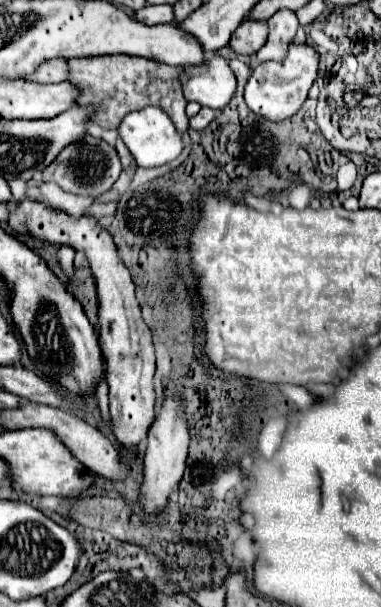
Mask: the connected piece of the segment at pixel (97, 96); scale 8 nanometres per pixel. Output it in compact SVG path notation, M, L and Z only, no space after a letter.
M127 54L75 58L75 60L67 60L67 66L69 66L67 82L79 90L77 104L101 106L101 110L91 116L91 122L96 128L91 129L94 132L88 132L91 136L114 146L118 137L119 122L123 120L125 114L133 110L141 110L145 106L157 106L169 114L179 134L183 134L185 146L189 144L187 116L185 116L187 100L183 96L181 84L177 88L177 74L181 74L183 68L177 70L175 66L169 66L169 64L161 64L161 62L139 58L139 56L127 56Z

